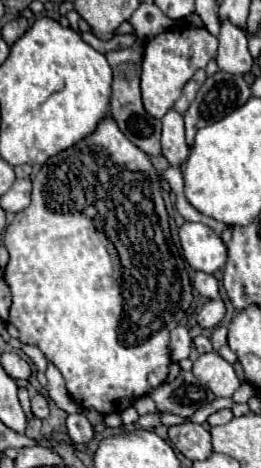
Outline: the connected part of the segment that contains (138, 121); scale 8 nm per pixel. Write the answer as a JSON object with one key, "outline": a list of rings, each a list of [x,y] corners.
{"outline":[[[137,40],[131,48],[115,50],[107,54],[107,62],[113,70],[113,96],[111,96],[111,116],[117,122],[119,130],[145,154],[159,156],[161,154],[161,120],[149,116],[141,104],[141,90],[139,90],[139,76],[141,76],[141,62],[143,62],[143,42]]]}

